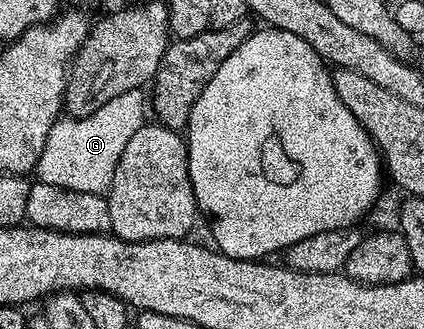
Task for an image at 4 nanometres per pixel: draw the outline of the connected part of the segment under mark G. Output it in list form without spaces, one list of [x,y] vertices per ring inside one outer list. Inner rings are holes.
[[[133,89],[124,95],[116,95],[112,103],[104,103],[104,107],[92,111],[92,115],[66,115],[55,121],[38,160],[37,180],[73,192],[105,194],[114,178],[116,163],[120,163],[124,147],[128,147],[128,139],[132,139],[147,120],[148,97],[144,94],[142,89]]]

